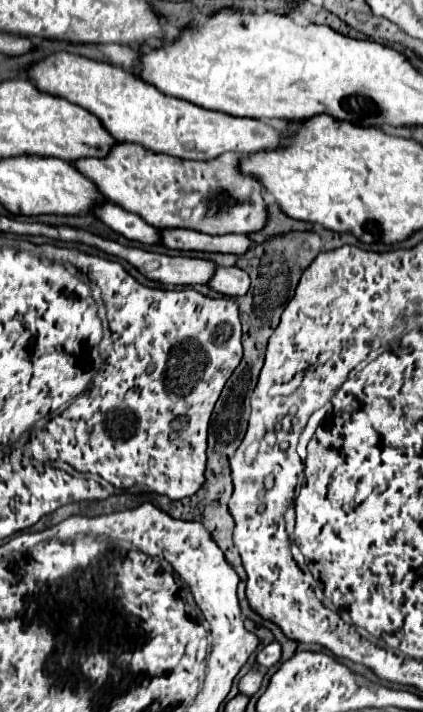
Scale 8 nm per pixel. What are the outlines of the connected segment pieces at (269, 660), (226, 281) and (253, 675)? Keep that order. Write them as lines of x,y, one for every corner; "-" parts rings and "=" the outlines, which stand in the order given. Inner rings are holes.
270,642
268,646
264,646
264,648
258,652
256,662
258,662
260,666
264,666
264,668
270,668
270,666
274,666
274,664
280,660
280,654
282,654
280,644
278,644
278,642
=
218,266
208,280
208,286
224,296
244,296
250,286
250,278
244,270
232,266
232,268
222,268
=
250,670
246,676
242,676
240,682
238,682
240,694
246,694
246,696
256,694
260,690
260,686
262,686
262,676
264,676
262,670

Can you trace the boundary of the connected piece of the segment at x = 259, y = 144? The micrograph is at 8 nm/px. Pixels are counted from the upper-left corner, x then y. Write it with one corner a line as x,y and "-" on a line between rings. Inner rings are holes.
56,52
34,64
28,70
28,76
40,90
62,96
96,114
118,142
134,142
148,150
172,154
176,158
210,160
224,152
254,154
262,150
276,150
286,138
286,122
282,120
236,118
214,110
202,110
192,102
162,94
156,86
134,76
130,70
68,52

